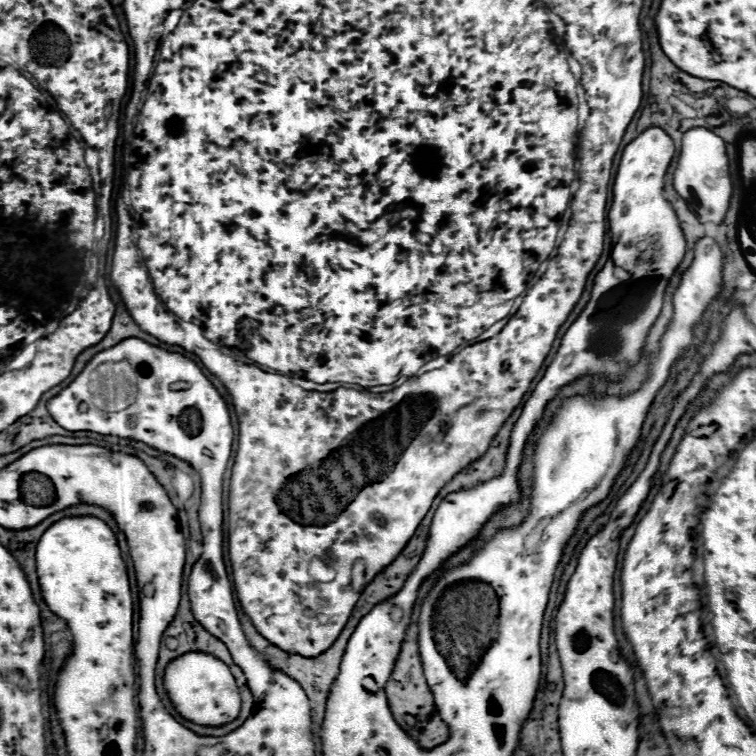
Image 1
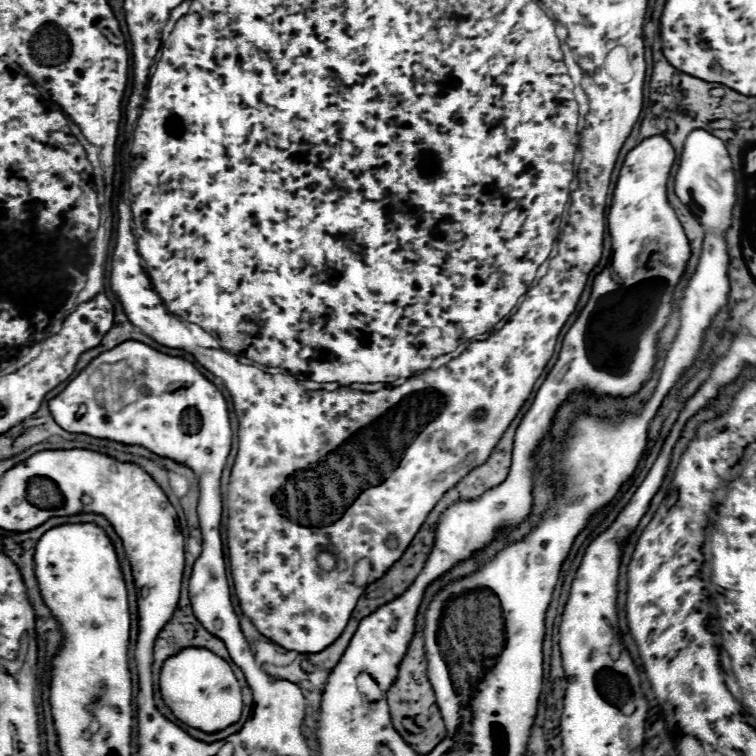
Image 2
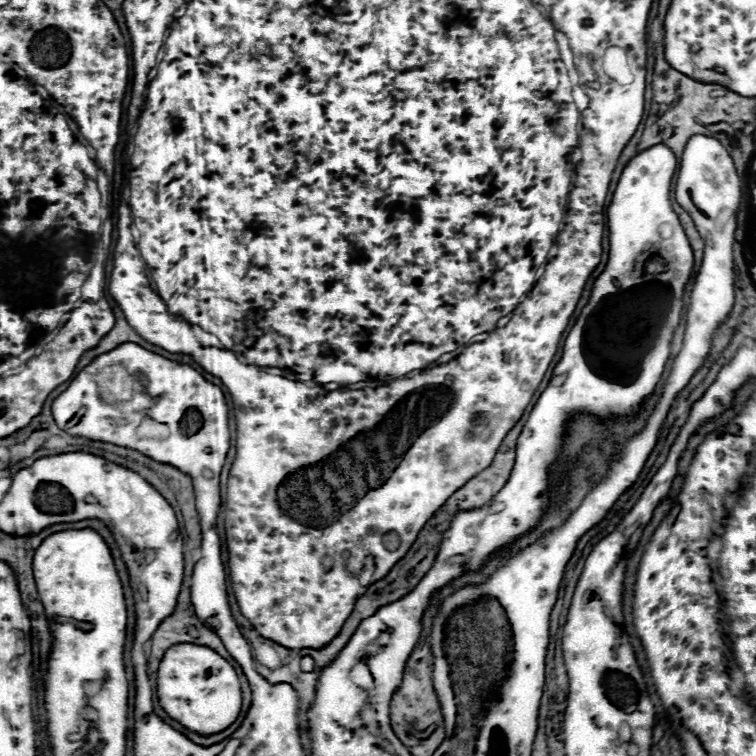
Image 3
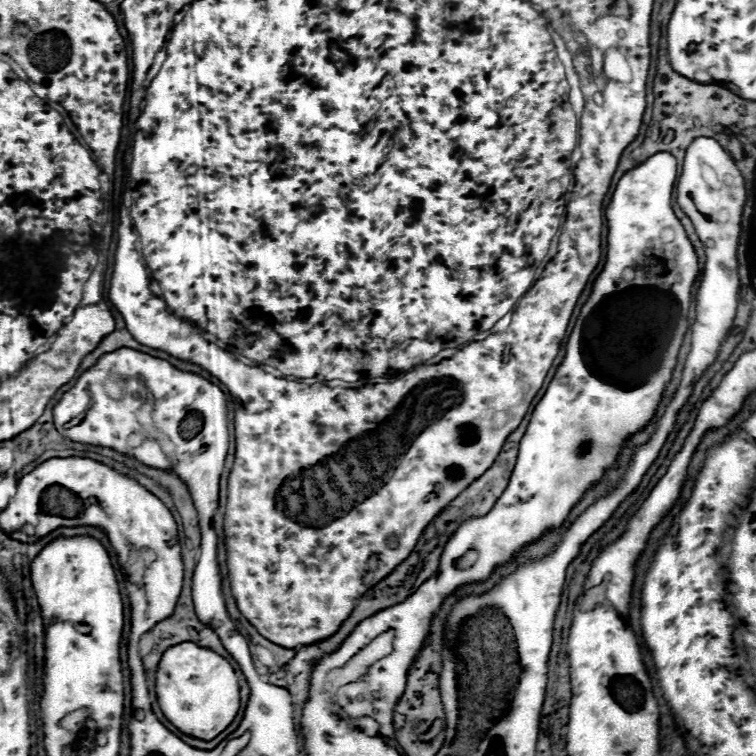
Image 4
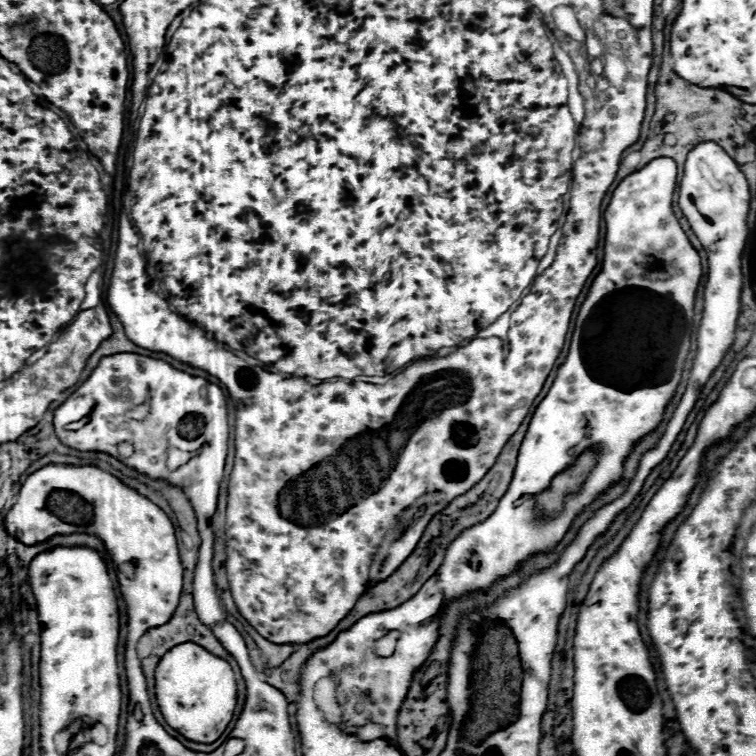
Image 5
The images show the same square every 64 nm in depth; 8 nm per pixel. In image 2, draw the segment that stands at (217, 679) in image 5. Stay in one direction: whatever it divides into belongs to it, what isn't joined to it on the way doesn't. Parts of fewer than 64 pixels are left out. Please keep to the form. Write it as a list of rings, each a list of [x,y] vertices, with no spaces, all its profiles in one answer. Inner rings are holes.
[[[184,648],[178,656],[170,656],[160,672],[160,692],[178,720],[204,732],[228,728],[242,712],[242,694],[232,668],[222,658],[214,656],[214,652],[206,652],[206,648]]]

